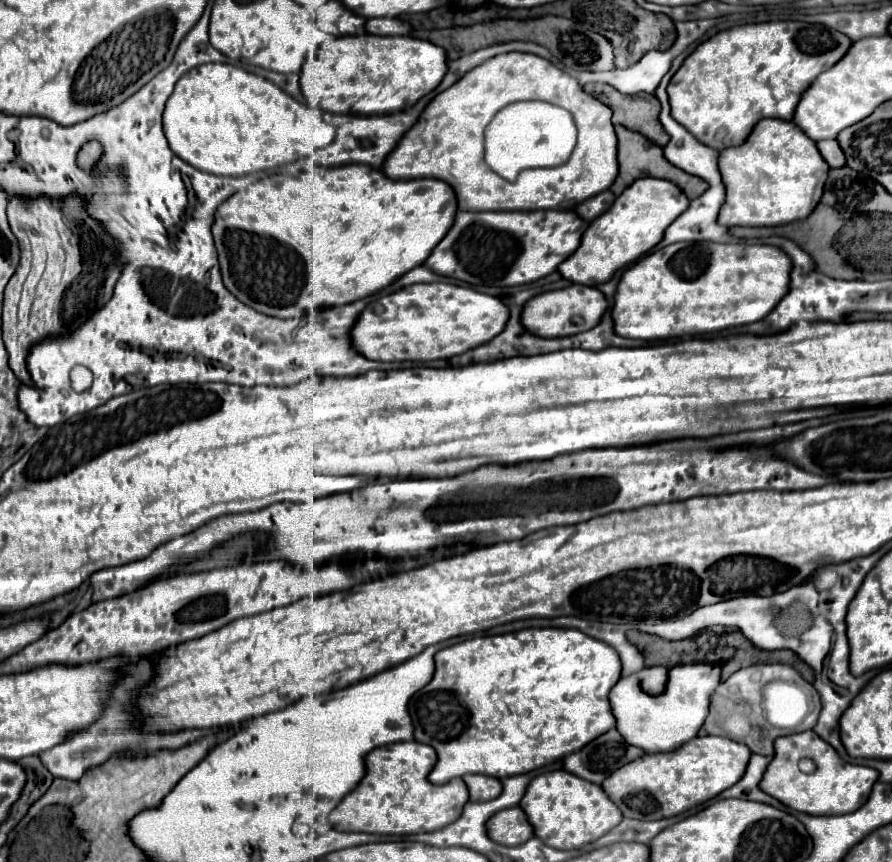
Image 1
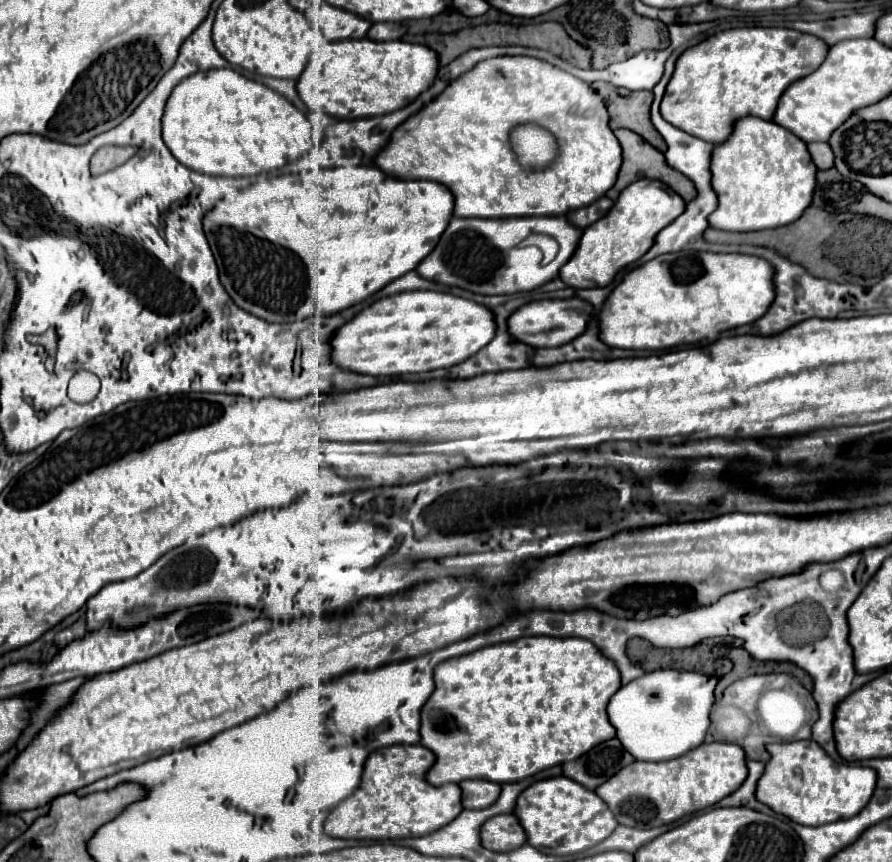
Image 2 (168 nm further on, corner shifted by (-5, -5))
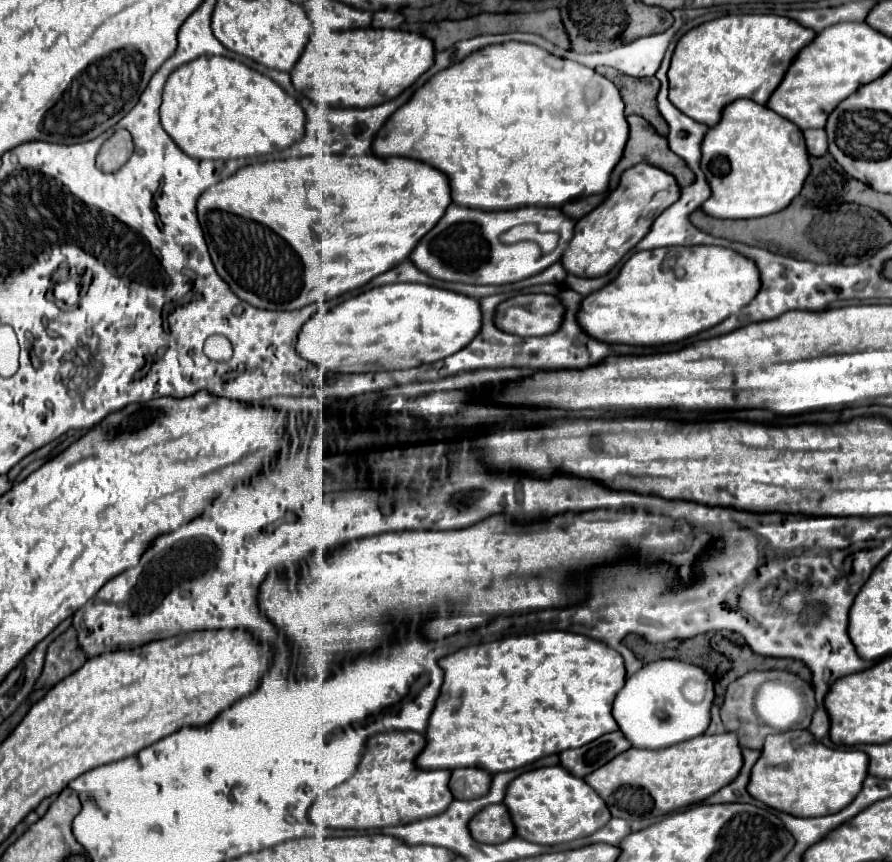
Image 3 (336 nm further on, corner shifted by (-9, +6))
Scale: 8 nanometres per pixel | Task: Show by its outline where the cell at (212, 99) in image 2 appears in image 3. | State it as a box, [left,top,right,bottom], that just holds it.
[160,57,306,159]

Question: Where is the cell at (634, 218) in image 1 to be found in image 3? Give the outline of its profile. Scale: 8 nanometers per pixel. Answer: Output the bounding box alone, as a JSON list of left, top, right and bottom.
[562,163,680,277]

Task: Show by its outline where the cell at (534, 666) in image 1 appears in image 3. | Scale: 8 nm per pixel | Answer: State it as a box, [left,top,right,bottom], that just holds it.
[416,631,626,773]

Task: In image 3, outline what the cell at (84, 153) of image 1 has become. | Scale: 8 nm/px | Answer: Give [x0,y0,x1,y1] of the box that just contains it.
[96,129,134,173]

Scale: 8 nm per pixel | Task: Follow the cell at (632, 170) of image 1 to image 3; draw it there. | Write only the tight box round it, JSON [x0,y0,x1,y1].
[610,115,696,189]

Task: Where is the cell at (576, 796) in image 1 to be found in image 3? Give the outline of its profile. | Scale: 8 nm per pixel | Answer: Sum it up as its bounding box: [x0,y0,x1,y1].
[504,765,612,845]

